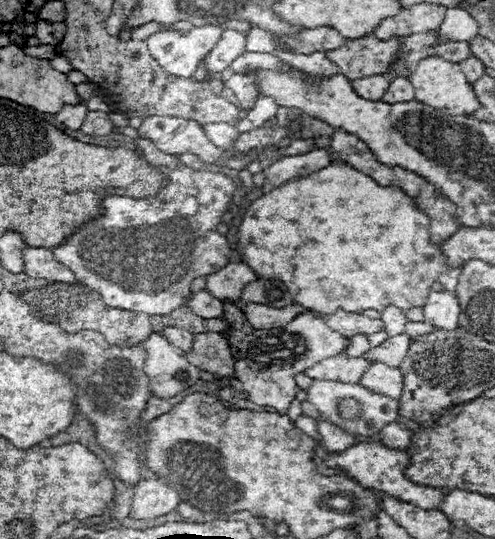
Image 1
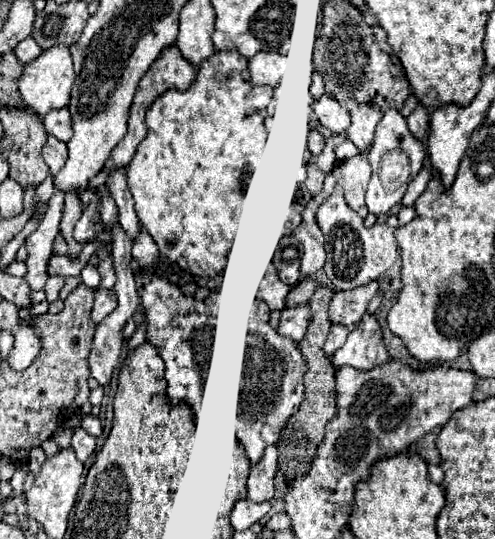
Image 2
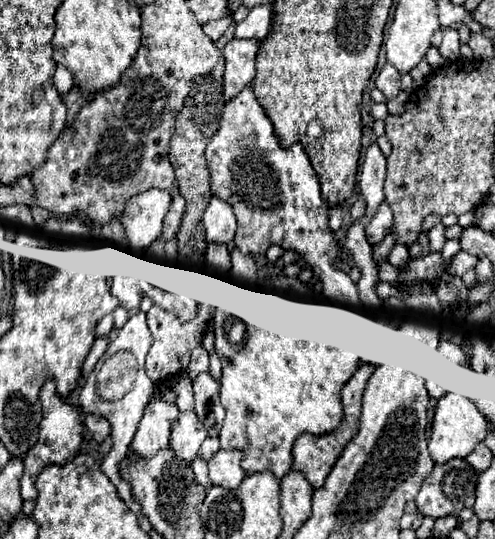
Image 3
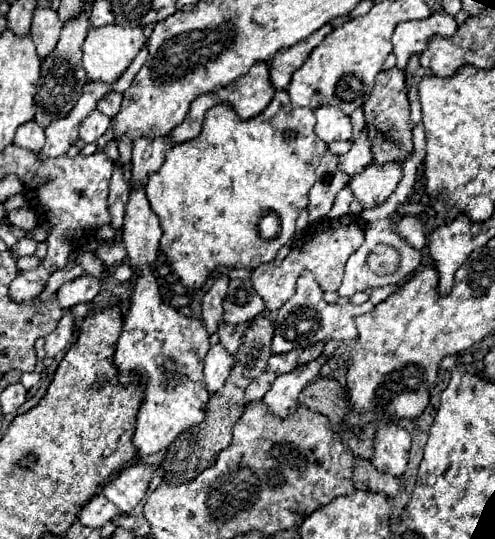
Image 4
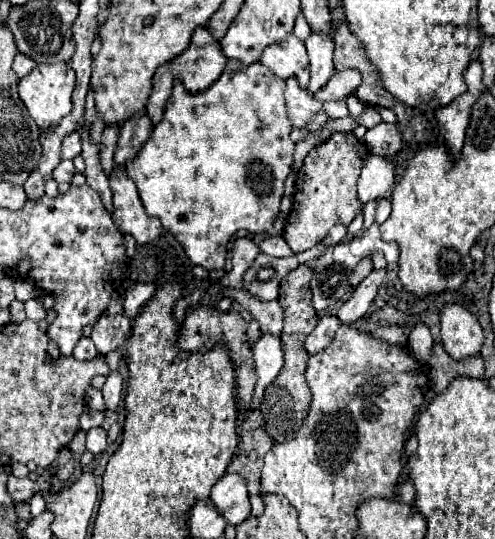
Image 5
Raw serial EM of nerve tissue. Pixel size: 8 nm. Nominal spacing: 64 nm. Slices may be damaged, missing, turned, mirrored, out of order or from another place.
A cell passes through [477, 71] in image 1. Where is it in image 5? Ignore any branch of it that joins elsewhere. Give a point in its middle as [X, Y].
[23, 66]

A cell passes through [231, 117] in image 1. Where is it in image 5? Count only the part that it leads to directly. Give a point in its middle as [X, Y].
[9, 403]

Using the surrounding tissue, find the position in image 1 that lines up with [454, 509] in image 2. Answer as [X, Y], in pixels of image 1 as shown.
[6, 456]

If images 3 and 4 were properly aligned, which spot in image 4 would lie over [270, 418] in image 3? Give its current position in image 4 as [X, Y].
[271, 147]

